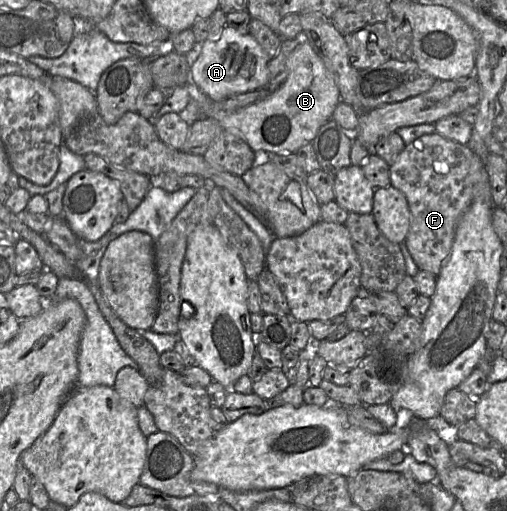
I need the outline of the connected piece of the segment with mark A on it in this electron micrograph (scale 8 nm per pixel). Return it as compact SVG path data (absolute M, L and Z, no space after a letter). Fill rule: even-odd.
M225 26L215 39L201 44L200 53L191 67L190 81L213 101L264 87L270 81L269 58L250 34Z

